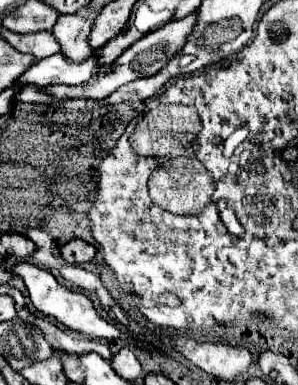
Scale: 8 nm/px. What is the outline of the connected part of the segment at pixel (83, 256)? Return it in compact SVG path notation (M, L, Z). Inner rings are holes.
M73 239L69 243L65 243L61 249L61 257L67 261L67 263L85 263L85 261L91 261L95 257L95 247L81 241L81 239Z

